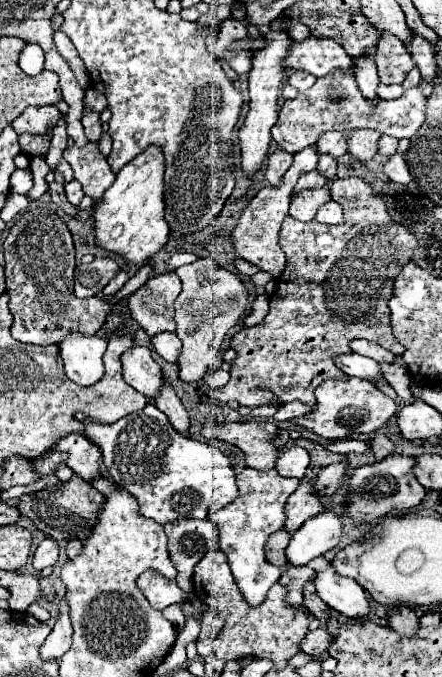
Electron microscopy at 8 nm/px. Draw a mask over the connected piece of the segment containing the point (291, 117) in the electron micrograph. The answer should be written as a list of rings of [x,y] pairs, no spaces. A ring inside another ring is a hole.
[[[329,73],[319,77],[305,95],[297,95],[295,99],[283,99],[279,121],[273,125],[271,135],[279,147],[289,153],[299,153],[307,145],[313,145],[317,137],[325,131],[351,131],[359,127],[371,127],[381,135],[391,135],[397,139],[411,139],[425,119],[425,95],[421,87],[405,89],[399,99],[381,101],[381,105],[369,105],[361,91],[357,89],[355,77],[351,73]]]

